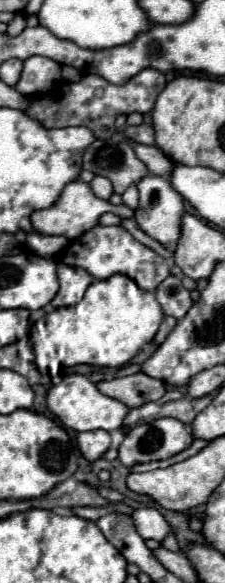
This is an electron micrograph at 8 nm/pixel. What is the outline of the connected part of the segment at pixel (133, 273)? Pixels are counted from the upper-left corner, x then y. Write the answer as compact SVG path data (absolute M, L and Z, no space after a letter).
M95 226L83 238L77 238L75 242L67 244L67 250L59 258L59 262L67 266L77 266L87 270L95 280L105 280L113 274L125 274L131 280L137 282L141 290L155 290L163 278L167 278L171 272L165 264L165 258L155 254L145 244L137 242L125 228L121 226Z

